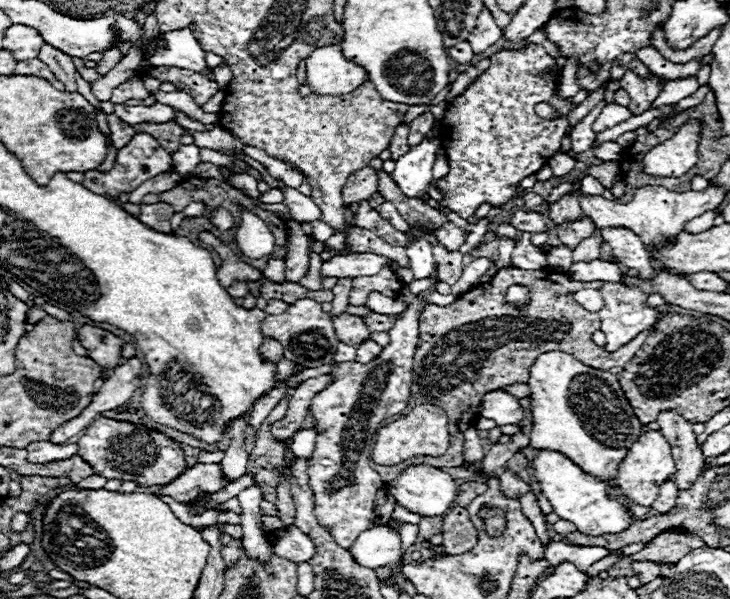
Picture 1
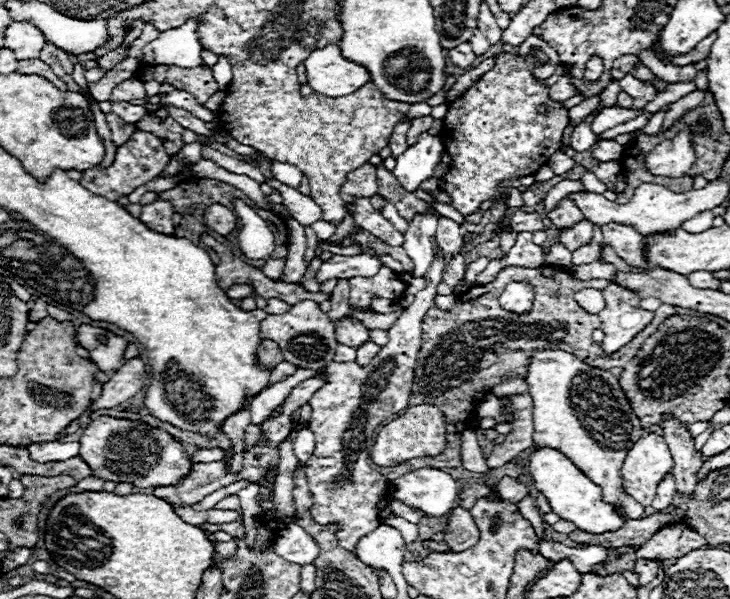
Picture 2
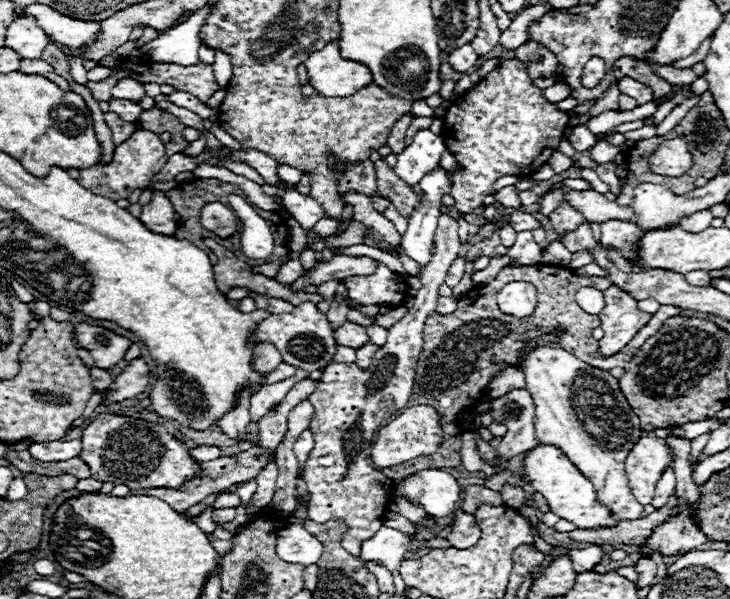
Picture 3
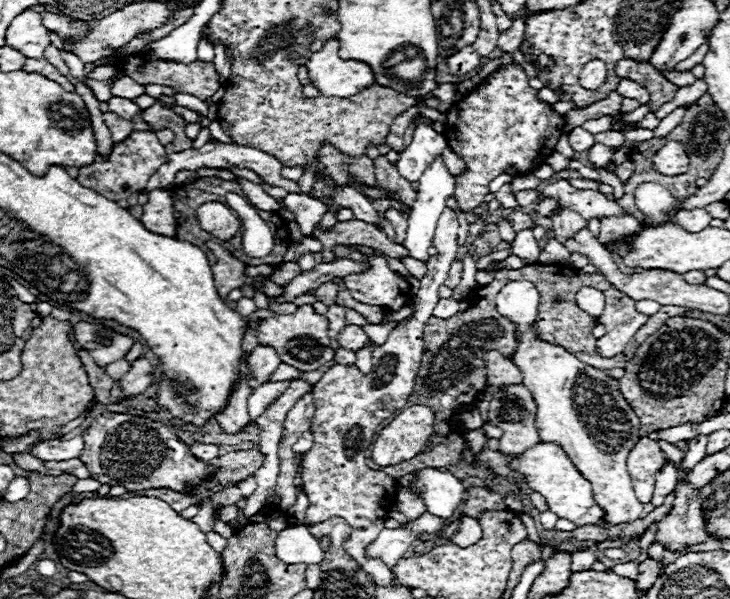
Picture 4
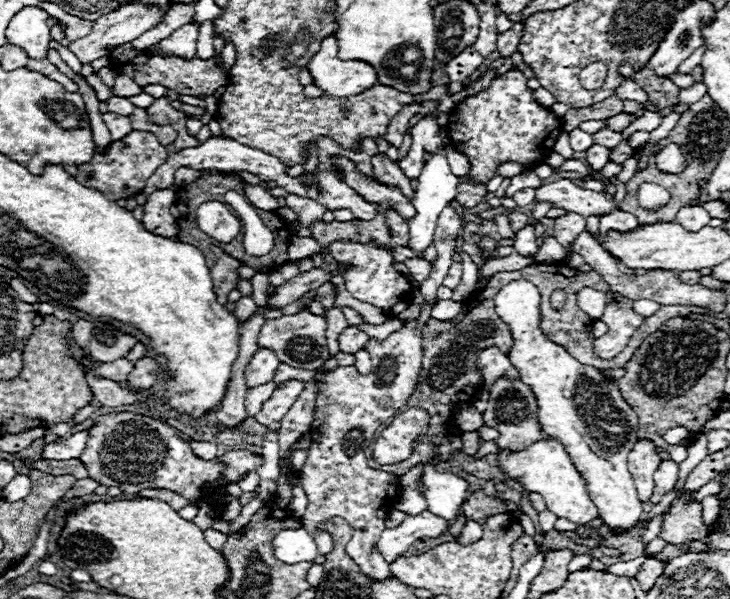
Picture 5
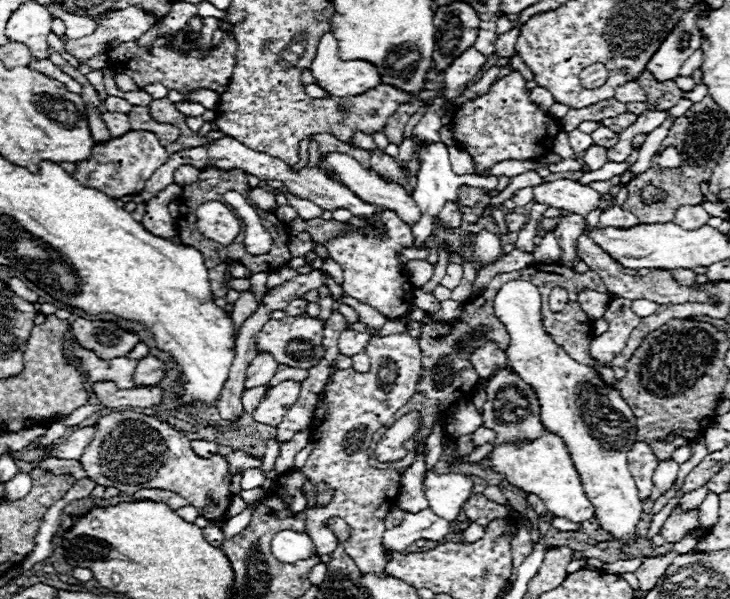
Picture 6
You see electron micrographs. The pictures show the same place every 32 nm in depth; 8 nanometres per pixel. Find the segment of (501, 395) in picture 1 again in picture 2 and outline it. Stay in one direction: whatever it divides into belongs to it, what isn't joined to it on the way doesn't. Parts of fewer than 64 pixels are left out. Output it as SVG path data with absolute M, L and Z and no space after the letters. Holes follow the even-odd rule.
M488 394L488 396L478 404L476 414L478 414L478 416L492 416L492 418L496 418L498 422L506 422L506 418L500 416L500 406L498 406L500 400L502 400L502 398Z

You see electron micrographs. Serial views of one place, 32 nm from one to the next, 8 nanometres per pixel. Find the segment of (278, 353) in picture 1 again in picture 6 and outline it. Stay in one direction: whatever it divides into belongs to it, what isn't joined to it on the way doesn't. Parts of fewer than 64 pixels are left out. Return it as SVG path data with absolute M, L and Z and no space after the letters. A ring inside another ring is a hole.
M256 354L256 358L252 360L246 372L246 390L264 386L276 374L276 370L278 370L278 364L270 354Z

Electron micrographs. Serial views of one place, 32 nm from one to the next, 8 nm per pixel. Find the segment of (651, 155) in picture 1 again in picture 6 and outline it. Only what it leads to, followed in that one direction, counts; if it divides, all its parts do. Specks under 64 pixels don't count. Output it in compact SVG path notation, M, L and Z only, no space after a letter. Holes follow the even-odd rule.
M670 146L660 154L658 162L660 162L660 166L666 166L666 168L678 168L680 166L680 154L674 146Z

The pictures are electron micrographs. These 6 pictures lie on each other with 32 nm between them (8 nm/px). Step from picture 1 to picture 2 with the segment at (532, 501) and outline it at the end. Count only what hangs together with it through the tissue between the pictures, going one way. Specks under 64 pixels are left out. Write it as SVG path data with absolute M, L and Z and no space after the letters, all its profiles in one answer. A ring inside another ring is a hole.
M528 495L526 496L518 505L520 513L530 521L532 527L535 530L536 535L540 539L544 539L544 521L542 519L542 515L540 515L540 511L535 505L535 499Z

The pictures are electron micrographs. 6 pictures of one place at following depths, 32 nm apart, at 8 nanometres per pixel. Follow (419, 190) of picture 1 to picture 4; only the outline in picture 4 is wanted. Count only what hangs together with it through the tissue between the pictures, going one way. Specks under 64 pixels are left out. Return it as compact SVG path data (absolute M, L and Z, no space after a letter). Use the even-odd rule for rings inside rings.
M432 122L430 124L418 124L416 130L414 130L414 140L412 144L400 154L396 166L398 166L398 172L410 180L410 182L416 182L422 172L426 170L426 166L436 158L440 156L440 152L446 148L446 140L444 136L440 136L434 128L432 128Z

